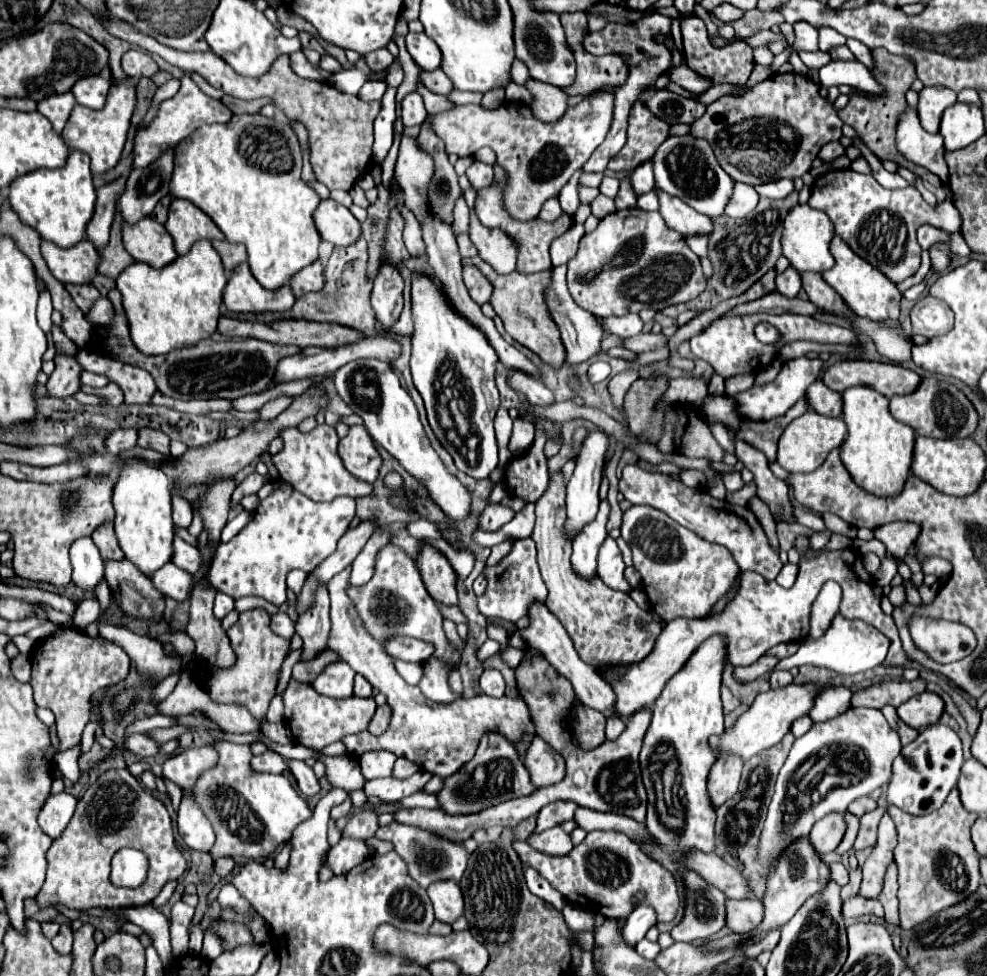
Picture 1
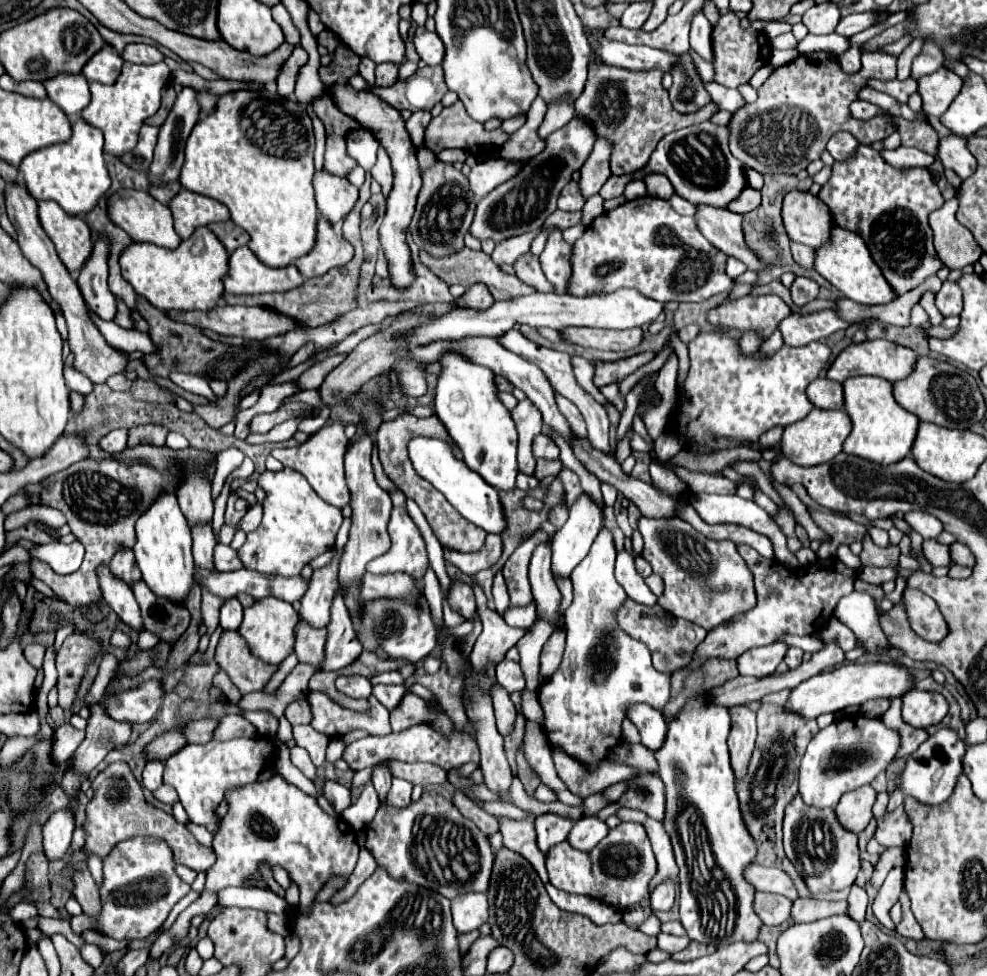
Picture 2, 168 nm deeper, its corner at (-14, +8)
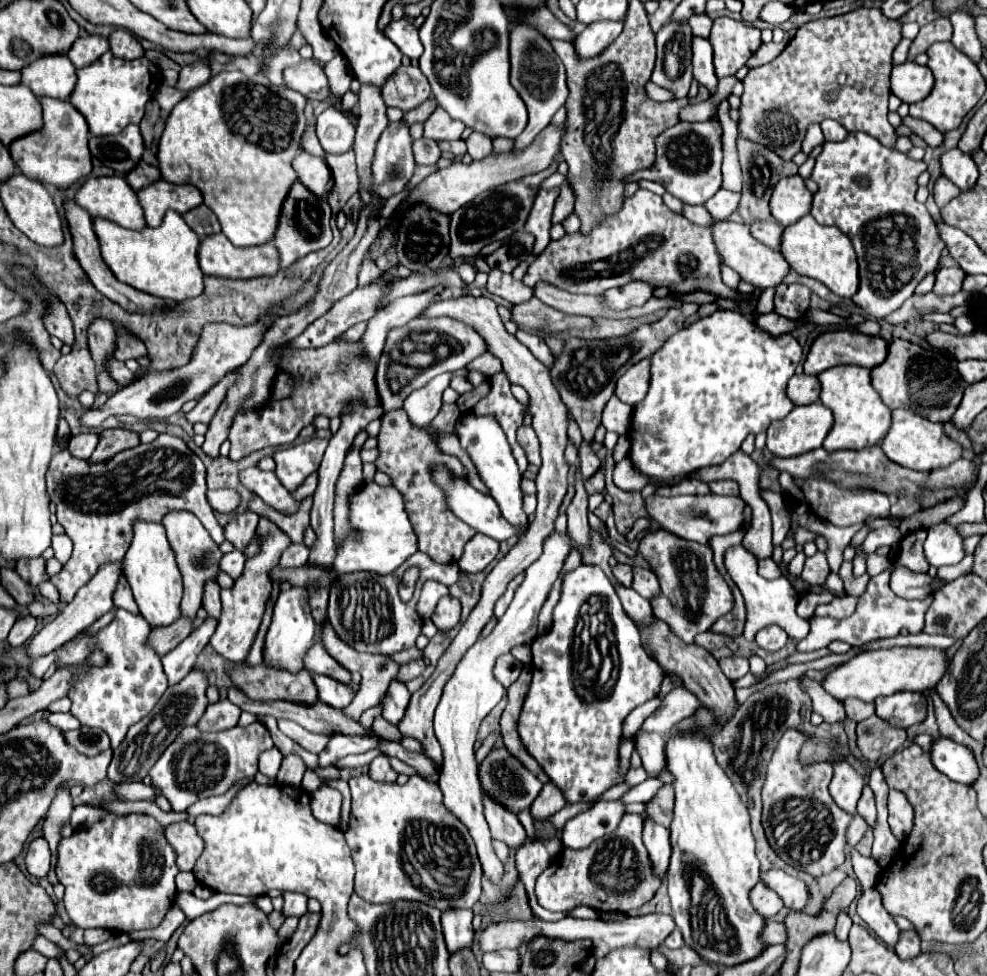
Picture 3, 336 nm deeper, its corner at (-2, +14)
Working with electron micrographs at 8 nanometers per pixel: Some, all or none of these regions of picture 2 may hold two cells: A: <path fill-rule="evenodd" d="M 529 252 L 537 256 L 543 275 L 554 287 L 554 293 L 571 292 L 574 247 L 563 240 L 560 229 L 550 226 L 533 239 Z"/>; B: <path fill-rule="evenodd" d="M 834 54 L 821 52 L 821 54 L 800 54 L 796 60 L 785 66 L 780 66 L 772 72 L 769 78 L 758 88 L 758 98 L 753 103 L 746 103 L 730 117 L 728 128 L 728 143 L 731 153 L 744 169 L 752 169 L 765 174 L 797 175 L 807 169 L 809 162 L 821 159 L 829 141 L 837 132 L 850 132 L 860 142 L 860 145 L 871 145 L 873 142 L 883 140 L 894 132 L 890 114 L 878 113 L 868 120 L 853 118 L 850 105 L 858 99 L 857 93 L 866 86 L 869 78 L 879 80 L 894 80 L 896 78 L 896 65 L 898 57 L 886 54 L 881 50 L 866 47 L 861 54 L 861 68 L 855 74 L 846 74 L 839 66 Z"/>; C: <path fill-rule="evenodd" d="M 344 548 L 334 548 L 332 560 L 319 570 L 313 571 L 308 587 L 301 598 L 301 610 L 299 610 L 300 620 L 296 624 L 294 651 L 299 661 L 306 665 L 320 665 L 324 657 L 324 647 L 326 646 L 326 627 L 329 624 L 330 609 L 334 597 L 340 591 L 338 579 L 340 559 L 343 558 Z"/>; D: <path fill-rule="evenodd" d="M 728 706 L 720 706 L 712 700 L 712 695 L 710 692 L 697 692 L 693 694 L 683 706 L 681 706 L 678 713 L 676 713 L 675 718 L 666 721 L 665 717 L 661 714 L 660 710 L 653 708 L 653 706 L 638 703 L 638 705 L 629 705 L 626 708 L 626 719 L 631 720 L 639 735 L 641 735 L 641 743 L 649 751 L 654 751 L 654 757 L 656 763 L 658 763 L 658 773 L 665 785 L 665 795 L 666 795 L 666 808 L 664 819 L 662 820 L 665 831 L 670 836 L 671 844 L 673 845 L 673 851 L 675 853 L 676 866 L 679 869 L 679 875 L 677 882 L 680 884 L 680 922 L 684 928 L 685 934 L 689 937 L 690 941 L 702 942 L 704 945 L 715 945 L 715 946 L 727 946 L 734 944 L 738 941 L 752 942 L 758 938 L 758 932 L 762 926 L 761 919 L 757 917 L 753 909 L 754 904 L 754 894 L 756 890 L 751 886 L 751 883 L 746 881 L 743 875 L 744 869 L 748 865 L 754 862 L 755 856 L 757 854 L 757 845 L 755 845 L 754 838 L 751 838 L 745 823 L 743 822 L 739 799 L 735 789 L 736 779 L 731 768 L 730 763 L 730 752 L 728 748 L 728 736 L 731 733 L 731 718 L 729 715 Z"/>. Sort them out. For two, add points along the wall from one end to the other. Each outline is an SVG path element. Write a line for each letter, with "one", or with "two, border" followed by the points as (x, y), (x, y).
A: two, border (556, 228), (548, 236), (538, 257)
B: one
C: two, border (300, 618), (316, 628), (325, 627)
D: two, border (667, 722), (664, 740), (654, 751)

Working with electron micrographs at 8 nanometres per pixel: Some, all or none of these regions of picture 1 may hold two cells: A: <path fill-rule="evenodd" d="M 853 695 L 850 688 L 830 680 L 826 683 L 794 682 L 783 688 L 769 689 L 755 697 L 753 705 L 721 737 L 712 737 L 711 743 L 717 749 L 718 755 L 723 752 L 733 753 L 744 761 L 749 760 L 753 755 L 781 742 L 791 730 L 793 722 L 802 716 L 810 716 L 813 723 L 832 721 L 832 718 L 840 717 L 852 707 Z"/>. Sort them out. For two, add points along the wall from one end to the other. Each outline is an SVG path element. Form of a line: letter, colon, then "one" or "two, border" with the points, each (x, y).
A: two, border (834, 685), (824, 689), (814, 699), (814, 703), (808, 713), (809, 715)

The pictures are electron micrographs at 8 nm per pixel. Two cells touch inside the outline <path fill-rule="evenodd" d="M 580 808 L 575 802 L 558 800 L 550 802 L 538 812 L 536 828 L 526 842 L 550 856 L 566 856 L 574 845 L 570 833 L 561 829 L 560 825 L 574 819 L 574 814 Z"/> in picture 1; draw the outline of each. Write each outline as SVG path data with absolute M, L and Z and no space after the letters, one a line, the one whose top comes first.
M558 800L556 802L550 802L549 805L542 807L538 812L536 828L534 833L544 833L544 830L550 830L564 822L568 822L574 819L574 814L580 808L575 802L566 800Z
M556 827L550 830L544 830L544 833L531 833L526 842L535 848L549 854L550 856L566 856L574 845L571 840L570 833L565 832L561 827Z

